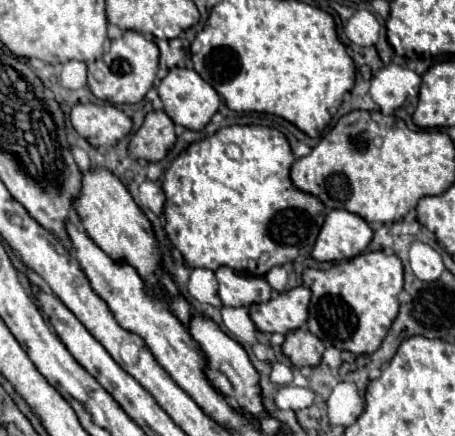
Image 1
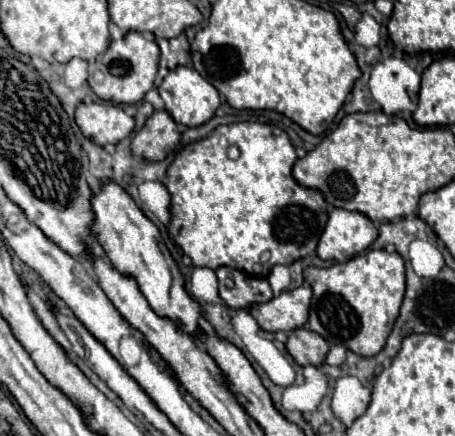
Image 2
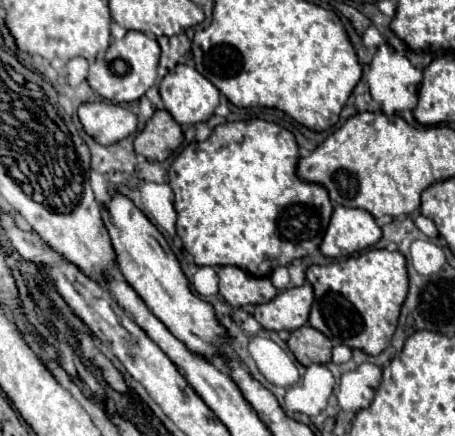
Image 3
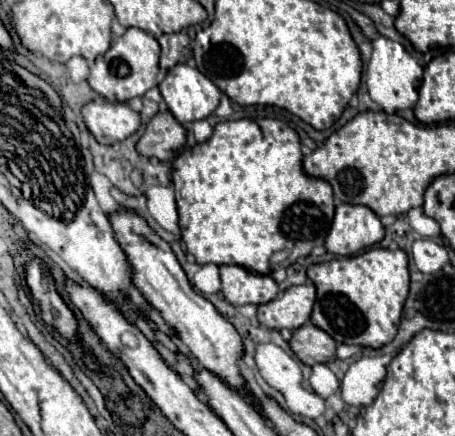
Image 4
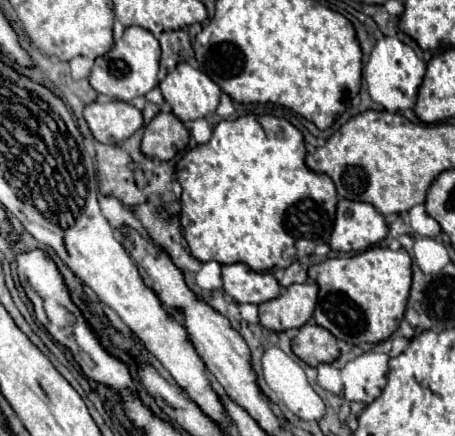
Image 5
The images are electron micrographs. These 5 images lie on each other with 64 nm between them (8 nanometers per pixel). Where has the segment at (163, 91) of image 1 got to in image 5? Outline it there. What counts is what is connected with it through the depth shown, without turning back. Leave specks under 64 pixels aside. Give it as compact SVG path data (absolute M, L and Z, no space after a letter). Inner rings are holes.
M180 62L162 82L160 82L160 90L162 90L162 96L164 100L172 106L172 112L178 120L182 122L190 122L190 120L198 120L198 118L204 118L208 114L212 114L216 108L218 108L218 102L220 102L220 96L222 96L222 90L200 70L192 68L190 64L186 62Z

